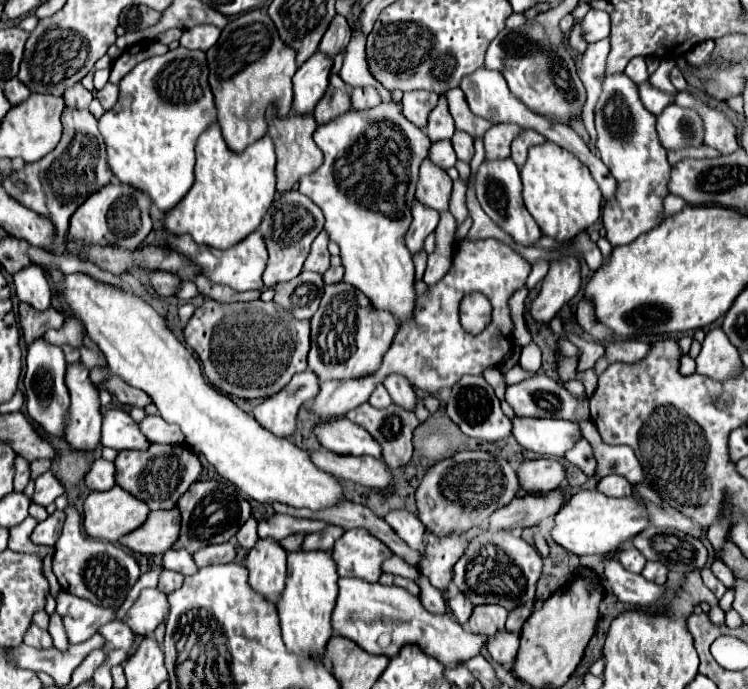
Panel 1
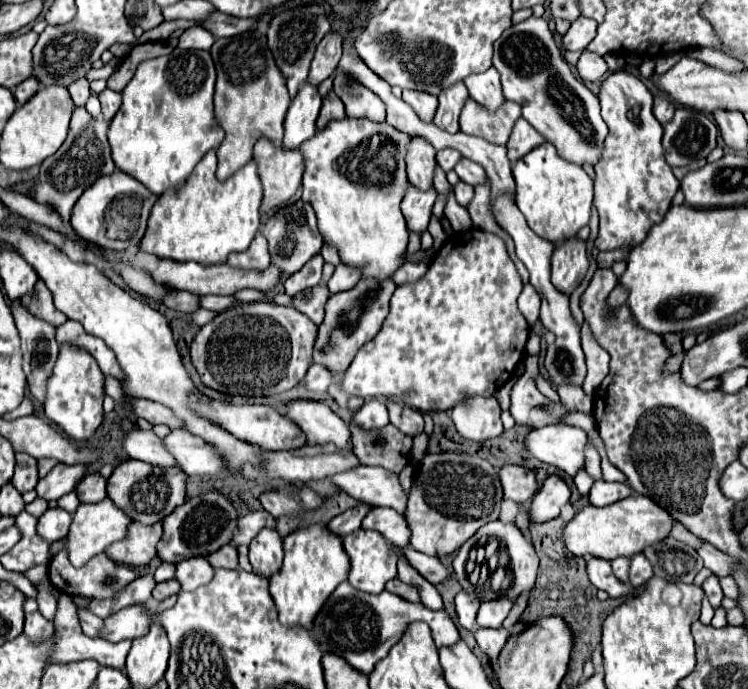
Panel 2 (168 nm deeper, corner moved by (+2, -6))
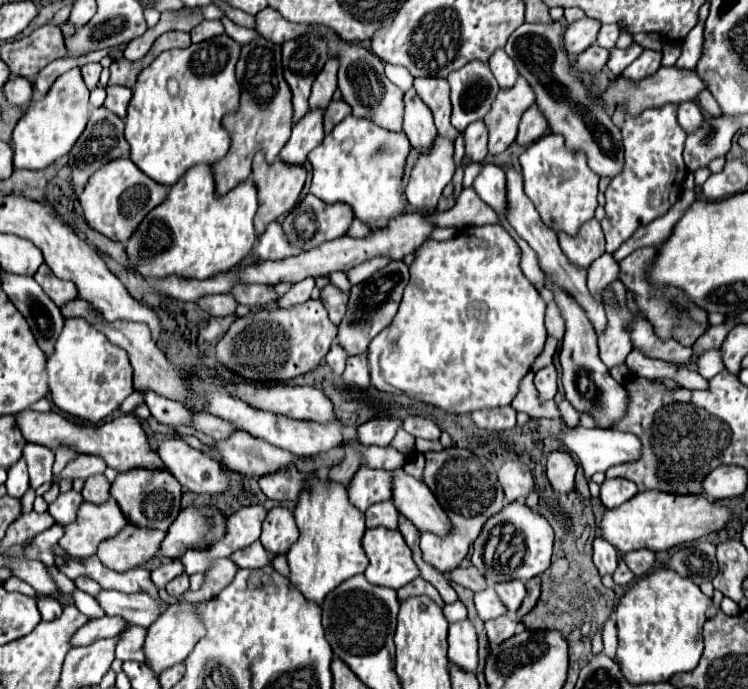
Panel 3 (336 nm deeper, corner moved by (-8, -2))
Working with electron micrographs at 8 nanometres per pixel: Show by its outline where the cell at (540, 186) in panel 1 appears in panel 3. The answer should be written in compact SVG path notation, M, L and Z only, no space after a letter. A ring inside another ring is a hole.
M544 134L534 146L528 146L520 154L520 168L524 178L524 194L534 202L542 222L554 232L576 234L578 228L594 218L598 206L598 174L594 174L582 152L566 148L560 134Z

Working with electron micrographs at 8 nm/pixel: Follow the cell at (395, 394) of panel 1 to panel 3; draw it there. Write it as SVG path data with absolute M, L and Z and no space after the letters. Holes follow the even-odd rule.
M406 418L402 428L408 434L412 434L414 438L424 438L424 440L438 440L440 438L440 428L428 418Z

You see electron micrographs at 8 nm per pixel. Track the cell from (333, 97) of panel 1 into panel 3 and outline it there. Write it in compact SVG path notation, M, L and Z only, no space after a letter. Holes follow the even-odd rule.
M344 100L330 102L328 108L324 110L324 134L328 134L338 122L342 122L346 116L350 116L350 106L346 106Z

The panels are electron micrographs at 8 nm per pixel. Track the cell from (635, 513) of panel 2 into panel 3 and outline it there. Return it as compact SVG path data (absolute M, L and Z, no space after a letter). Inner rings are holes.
M638 492L634 498L630 498L616 510L606 510L600 530L602 530L602 538L606 538L612 546L620 548L624 554L640 548L658 552L658 550L670 550L672 546L720 532L728 526L730 520L732 520L732 510L706 496Z

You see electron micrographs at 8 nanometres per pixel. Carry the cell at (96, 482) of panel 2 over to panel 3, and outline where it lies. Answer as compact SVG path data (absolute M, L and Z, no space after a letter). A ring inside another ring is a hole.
M102 474L92 476L90 480L86 480L86 484L82 488L82 496L84 496L86 502L104 504L110 498L110 484L108 484L108 480Z

